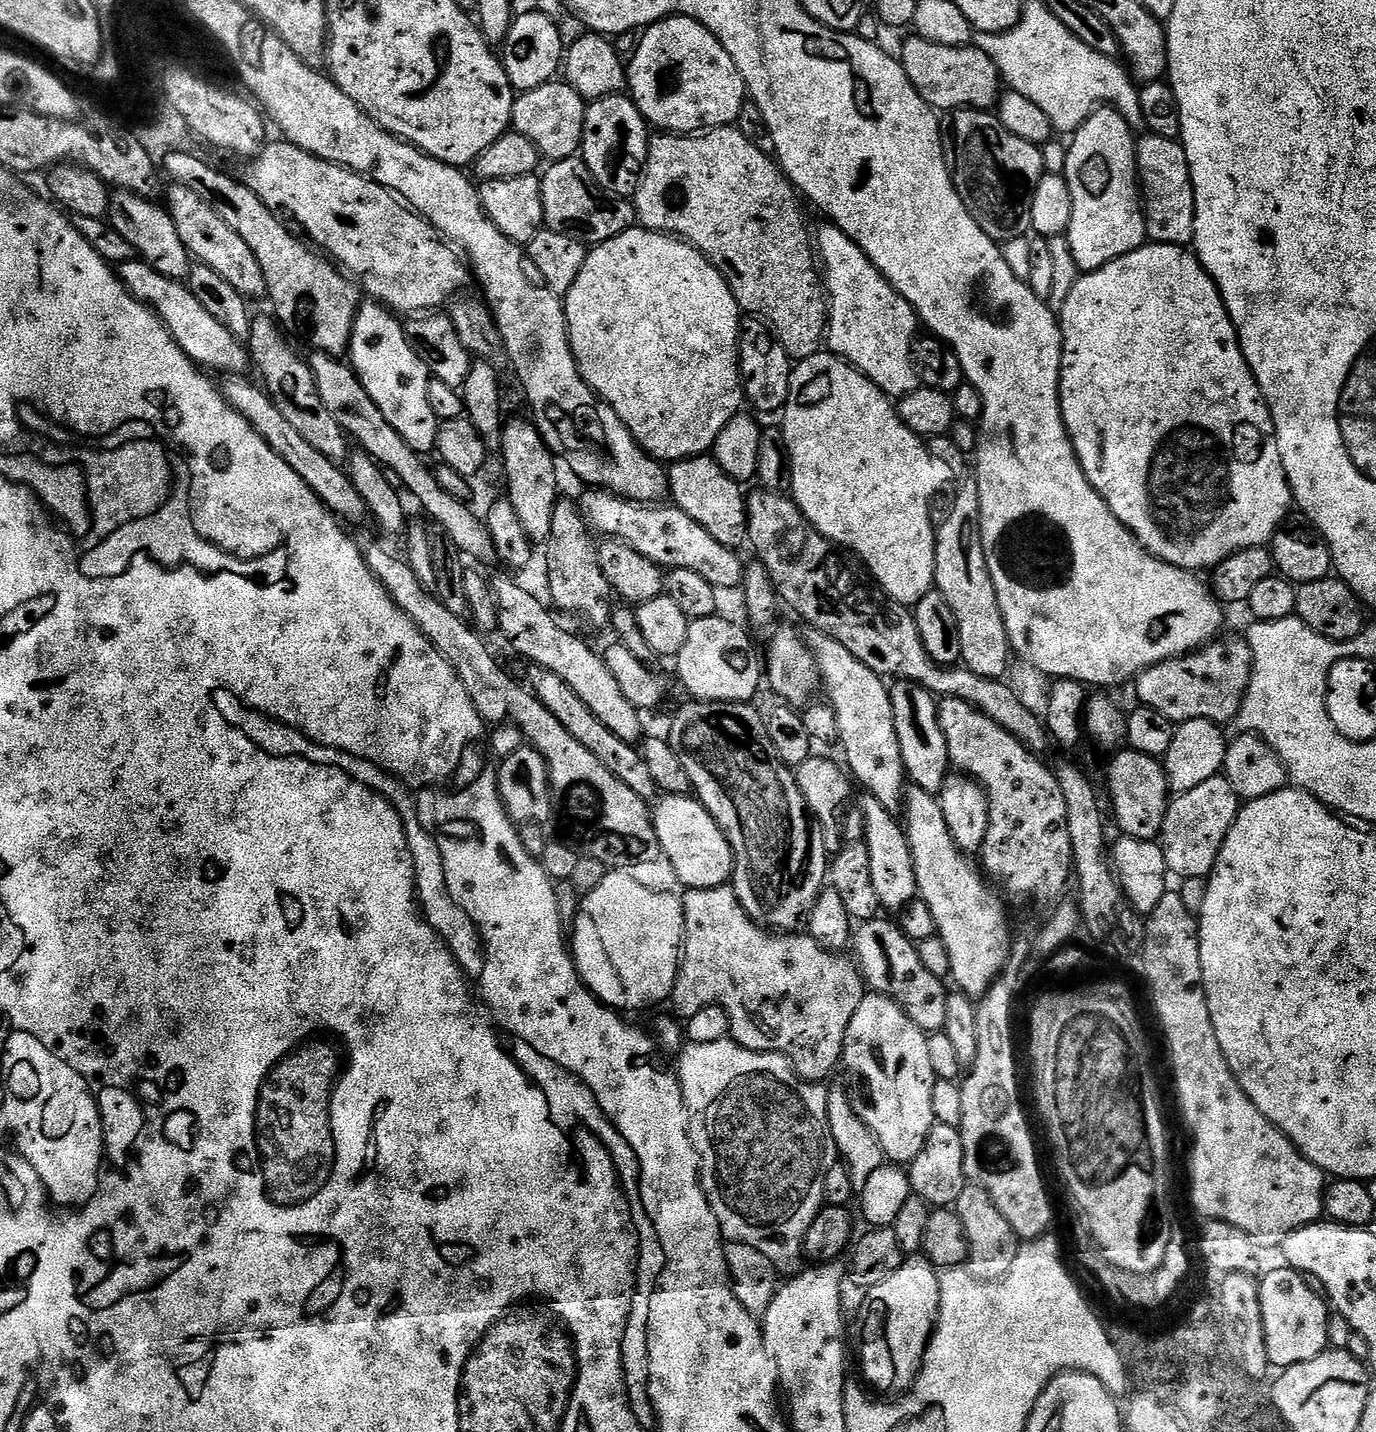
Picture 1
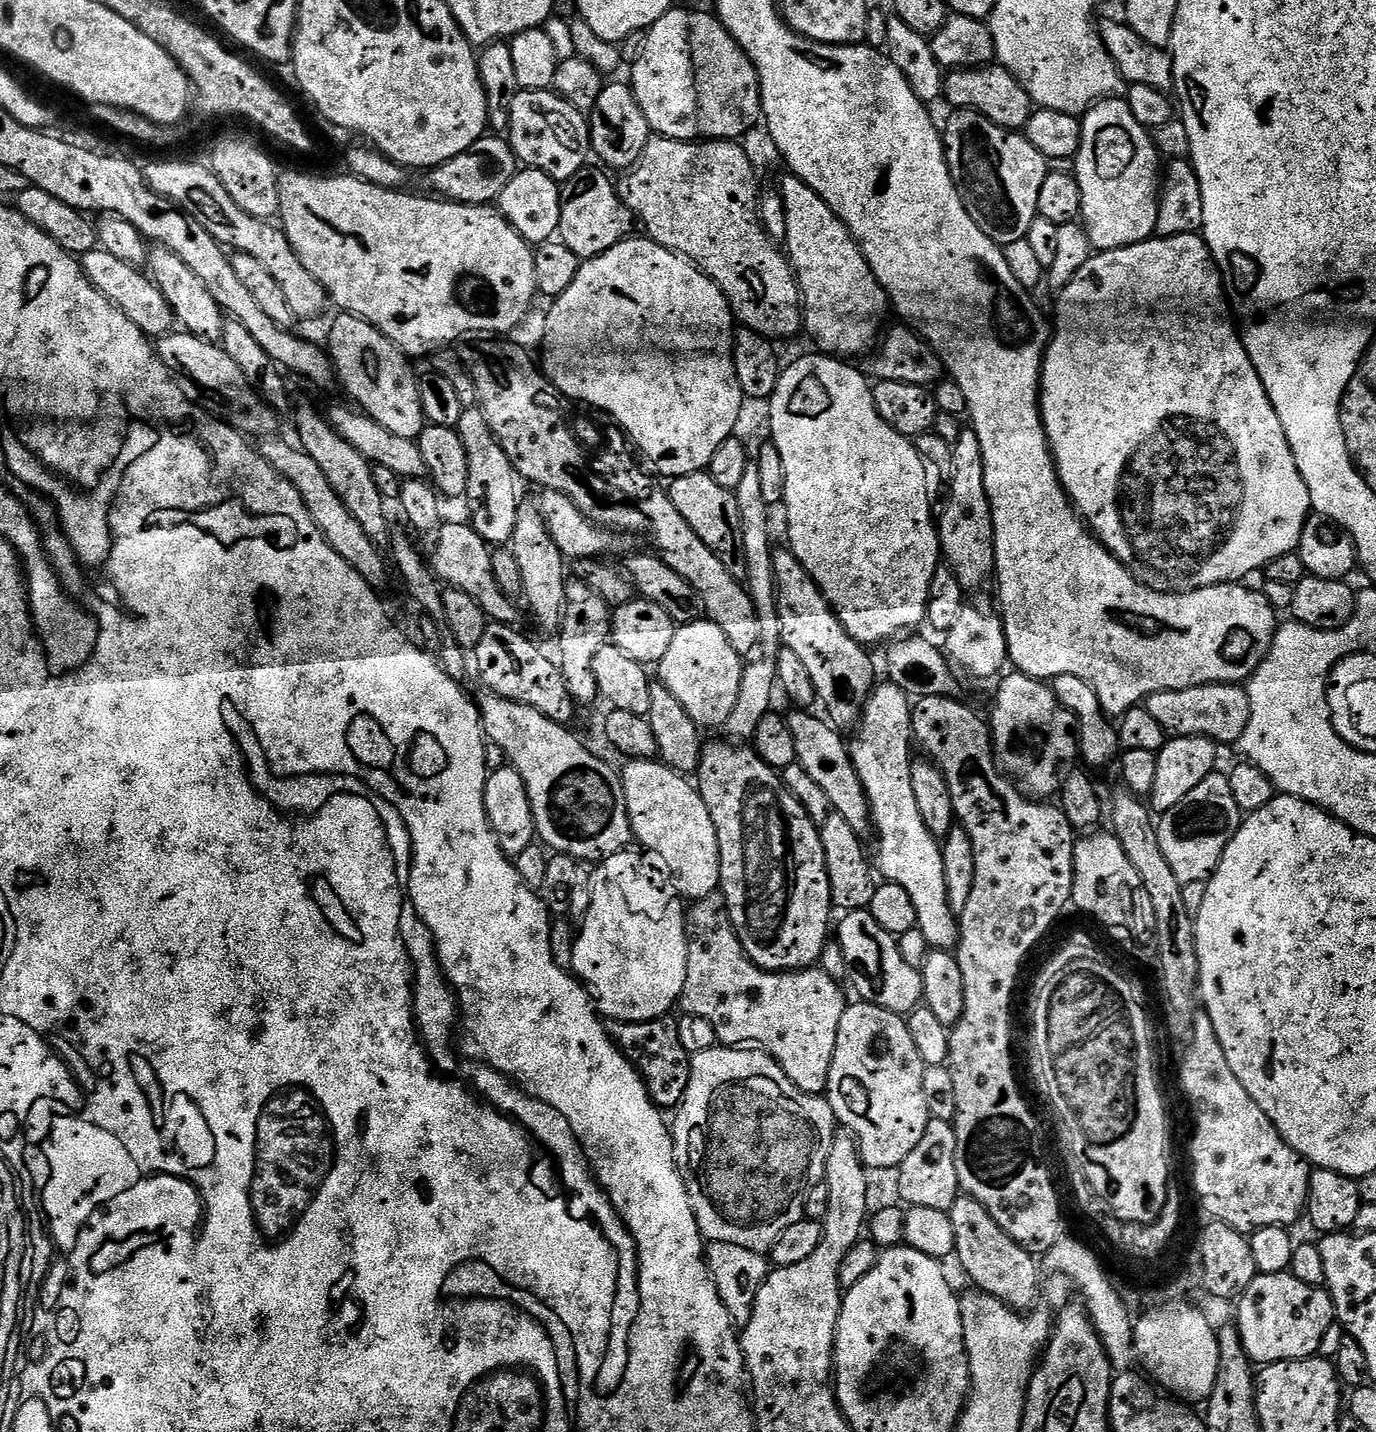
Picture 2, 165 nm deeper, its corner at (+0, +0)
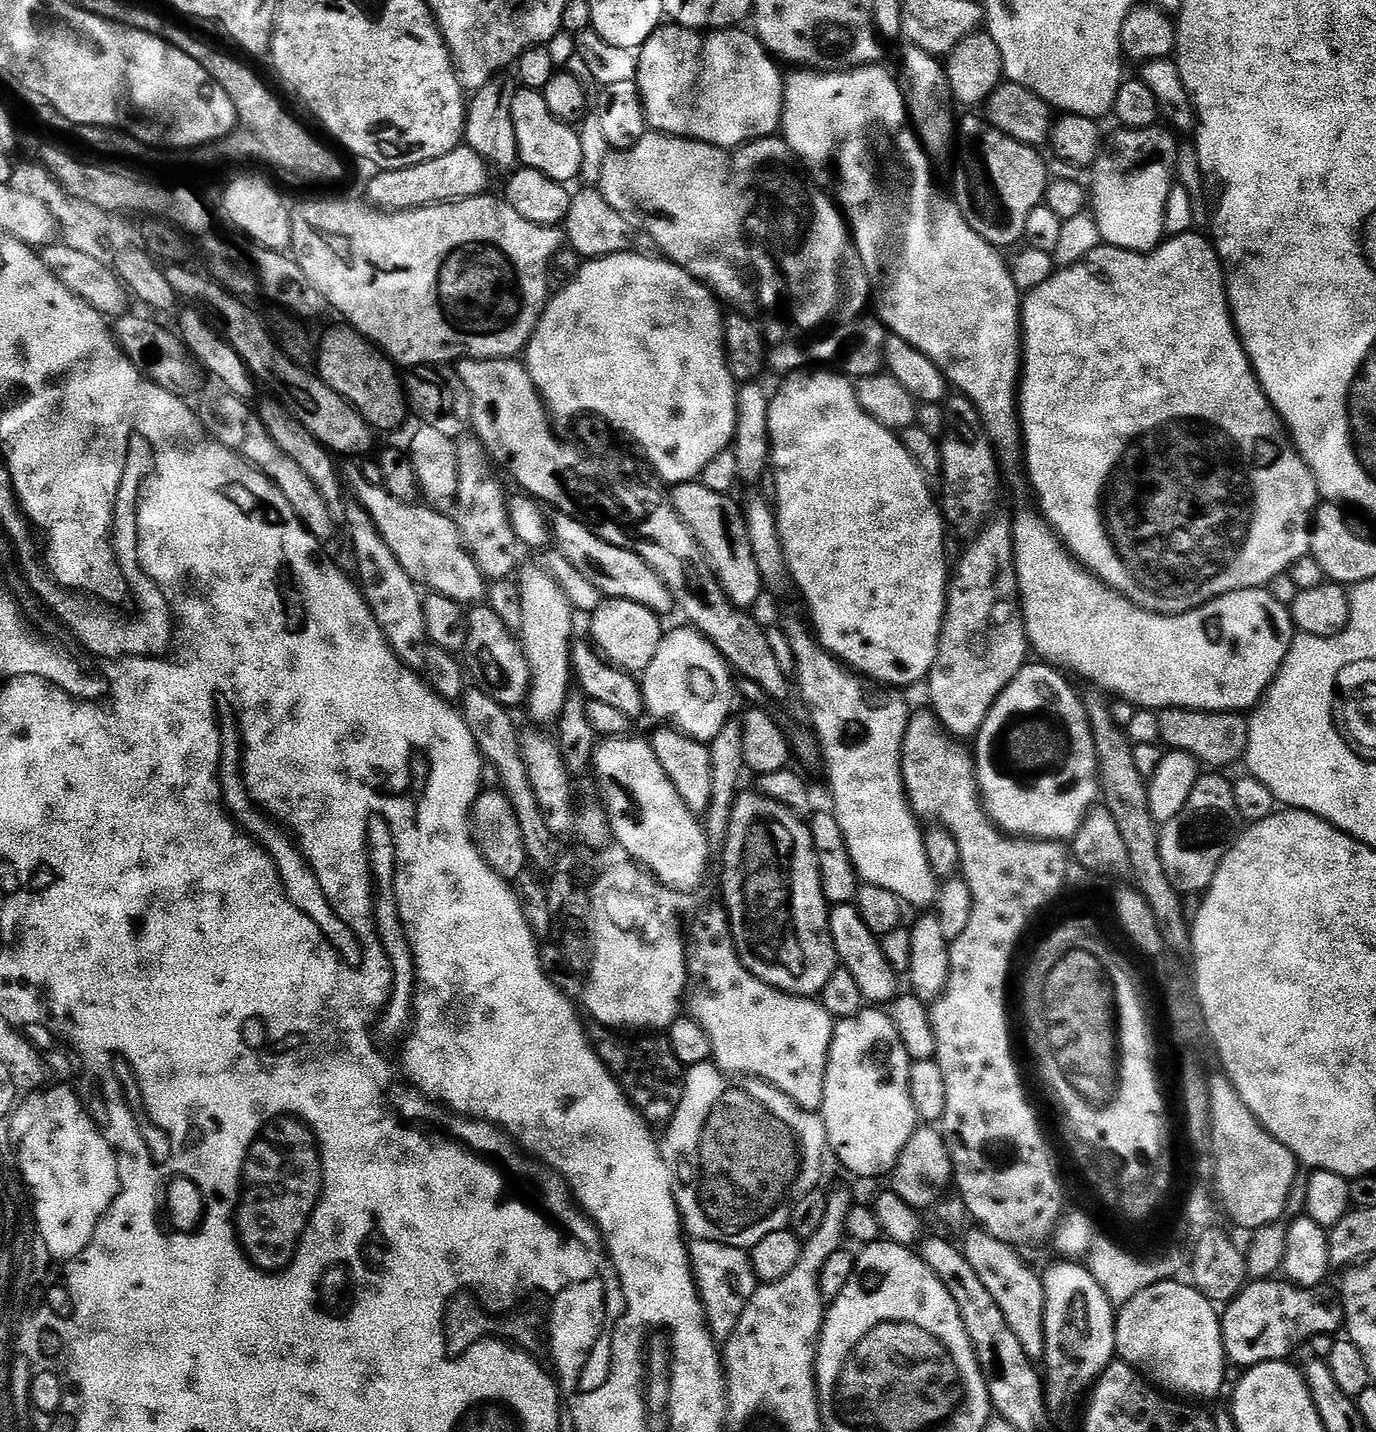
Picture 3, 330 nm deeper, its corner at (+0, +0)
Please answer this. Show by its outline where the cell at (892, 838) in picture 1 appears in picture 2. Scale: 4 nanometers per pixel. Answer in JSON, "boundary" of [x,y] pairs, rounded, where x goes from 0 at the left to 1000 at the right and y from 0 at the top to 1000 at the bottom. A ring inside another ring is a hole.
{"boundary":[[[578,495],[572,499],[574,511],[577,515],[578,528],[584,539],[588,541],[597,553],[600,554],[604,565],[612,568],[615,574],[620,578],[621,581],[626,585],[633,582],[633,567],[632,559],[629,557],[629,550],[623,538],[620,536],[619,528],[616,525],[616,517],[608,512],[610,511],[602,503],[598,501],[590,500],[588,497]]]}

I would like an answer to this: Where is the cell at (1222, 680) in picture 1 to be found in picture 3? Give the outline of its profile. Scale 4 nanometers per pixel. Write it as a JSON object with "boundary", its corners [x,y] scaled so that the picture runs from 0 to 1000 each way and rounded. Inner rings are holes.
{"boundary":[[[847,494],[842,499],[842,510],[844,517],[852,525],[861,525],[868,529],[873,535],[881,538],[892,538],[895,534],[905,530],[907,524],[907,503],[900,497],[871,497],[864,494]]]}

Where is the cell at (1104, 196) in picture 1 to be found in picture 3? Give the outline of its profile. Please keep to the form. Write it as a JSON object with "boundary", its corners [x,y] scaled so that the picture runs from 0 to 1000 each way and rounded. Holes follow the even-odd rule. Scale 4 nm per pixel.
{"boundary":[[[846,88],[830,91],[820,89],[812,93],[808,98],[808,101],[806,103],[805,101],[800,105],[799,110],[792,118],[794,122],[792,147],[798,155],[799,166],[803,171],[818,173],[819,176],[836,176],[837,174],[843,172],[847,165],[846,161],[847,138],[850,138],[850,133],[855,125],[855,111],[858,109],[858,103],[854,98],[855,96]]]}

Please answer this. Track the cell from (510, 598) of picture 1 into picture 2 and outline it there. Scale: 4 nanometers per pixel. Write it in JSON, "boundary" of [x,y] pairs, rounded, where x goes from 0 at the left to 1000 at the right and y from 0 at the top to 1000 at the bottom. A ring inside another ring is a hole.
{"boundary":[[[320,365],[315,376],[317,381],[314,383],[313,395],[317,402],[325,410],[336,412],[336,415],[342,415],[342,418],[344,418],[344,420],[350,423],[352,429],[355,434],[361,436],[372,436],[375,430],[374,426],[372,425],[373,417],[365,415],[365,412],[362,412],[362,406],[359,406],[358,397],[358,383],[343,369],[342,365]]]}

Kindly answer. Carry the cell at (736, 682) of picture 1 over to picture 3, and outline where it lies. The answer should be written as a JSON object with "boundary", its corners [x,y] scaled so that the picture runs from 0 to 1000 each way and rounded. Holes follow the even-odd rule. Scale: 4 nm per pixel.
{"boundary":[[[502,437],[483,441],[475,462],[467,470],[470,499],[491,507],[502,517],[516,518],[531,505],[532,491],[536,484],[533,469],[528,461],[510,442]]]}

